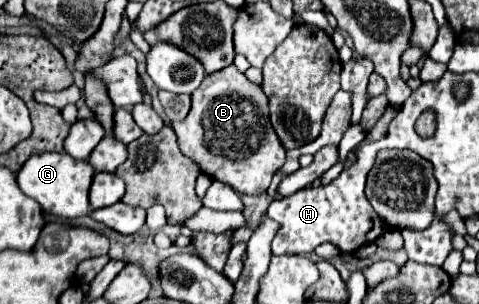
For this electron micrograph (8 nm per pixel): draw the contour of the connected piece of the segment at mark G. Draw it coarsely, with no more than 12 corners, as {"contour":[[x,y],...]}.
{"contour":[[44,152],[16,174],[46,214],[90,212],[94,168],[66,152]]}

